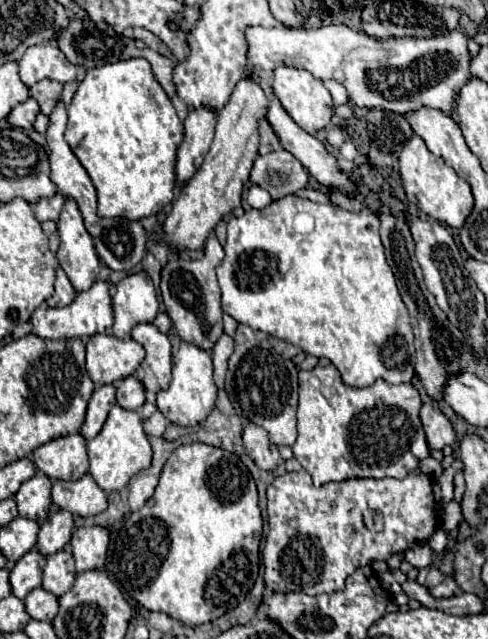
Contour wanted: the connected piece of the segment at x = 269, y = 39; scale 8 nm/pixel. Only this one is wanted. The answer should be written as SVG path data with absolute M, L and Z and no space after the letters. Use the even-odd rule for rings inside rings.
M345 25L321 29L283 29L283 27L247 27L249 61L261 71L273 71L281 63L313 73L319 81L339 81L357 107L387 109L407 113L423 105L451 113L463 83L471 79L467 37L455 29L441 37L405 37L371 39Z

